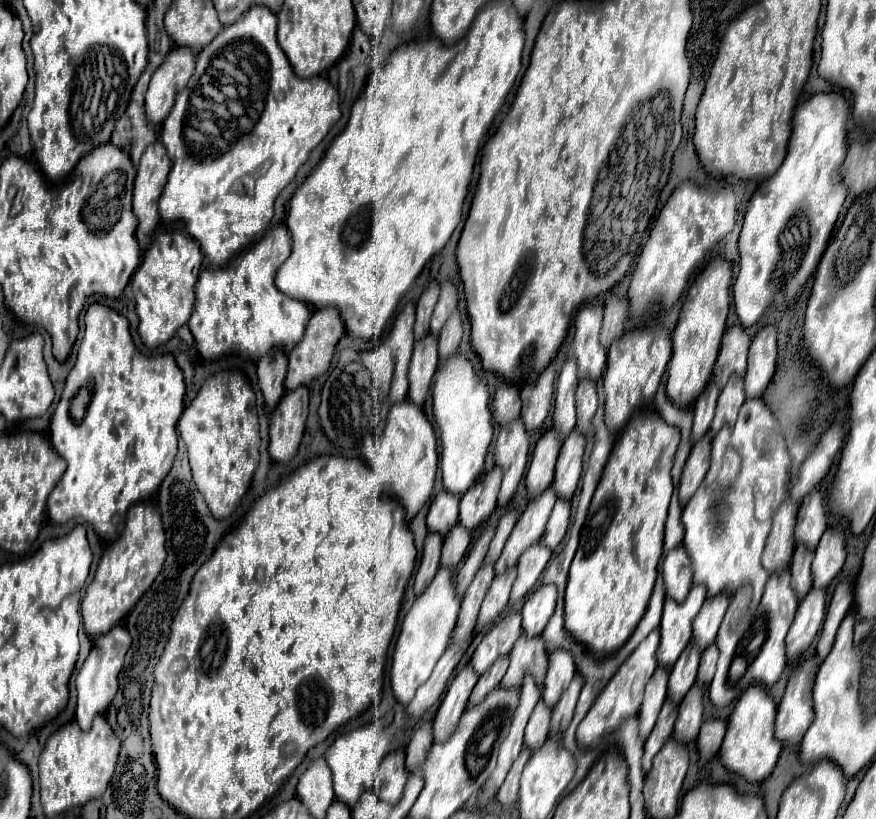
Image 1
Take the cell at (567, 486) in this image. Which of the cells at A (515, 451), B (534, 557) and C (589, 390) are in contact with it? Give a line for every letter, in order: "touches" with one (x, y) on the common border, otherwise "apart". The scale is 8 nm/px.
A: apart
B: apart
C: touches (581, 432)

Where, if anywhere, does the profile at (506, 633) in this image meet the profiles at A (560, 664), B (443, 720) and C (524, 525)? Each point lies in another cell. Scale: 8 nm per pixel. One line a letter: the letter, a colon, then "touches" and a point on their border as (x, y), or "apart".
A: apart
B: touches (474, 669)
C: apart

